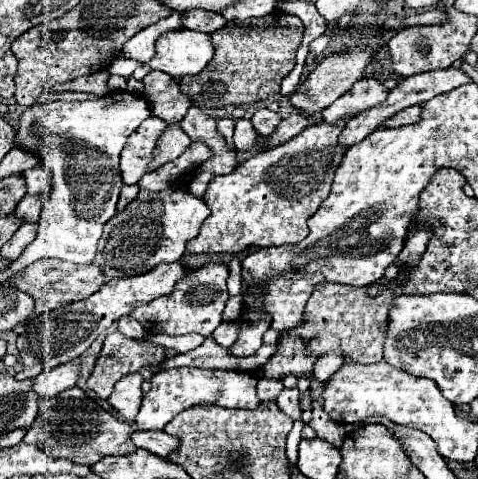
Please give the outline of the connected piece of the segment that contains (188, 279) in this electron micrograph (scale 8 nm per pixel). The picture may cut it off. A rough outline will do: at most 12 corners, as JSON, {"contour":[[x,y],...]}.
{"contour":[[227,265],[193,269],[137,307],[147,333],[211,335],[229,299]]}

